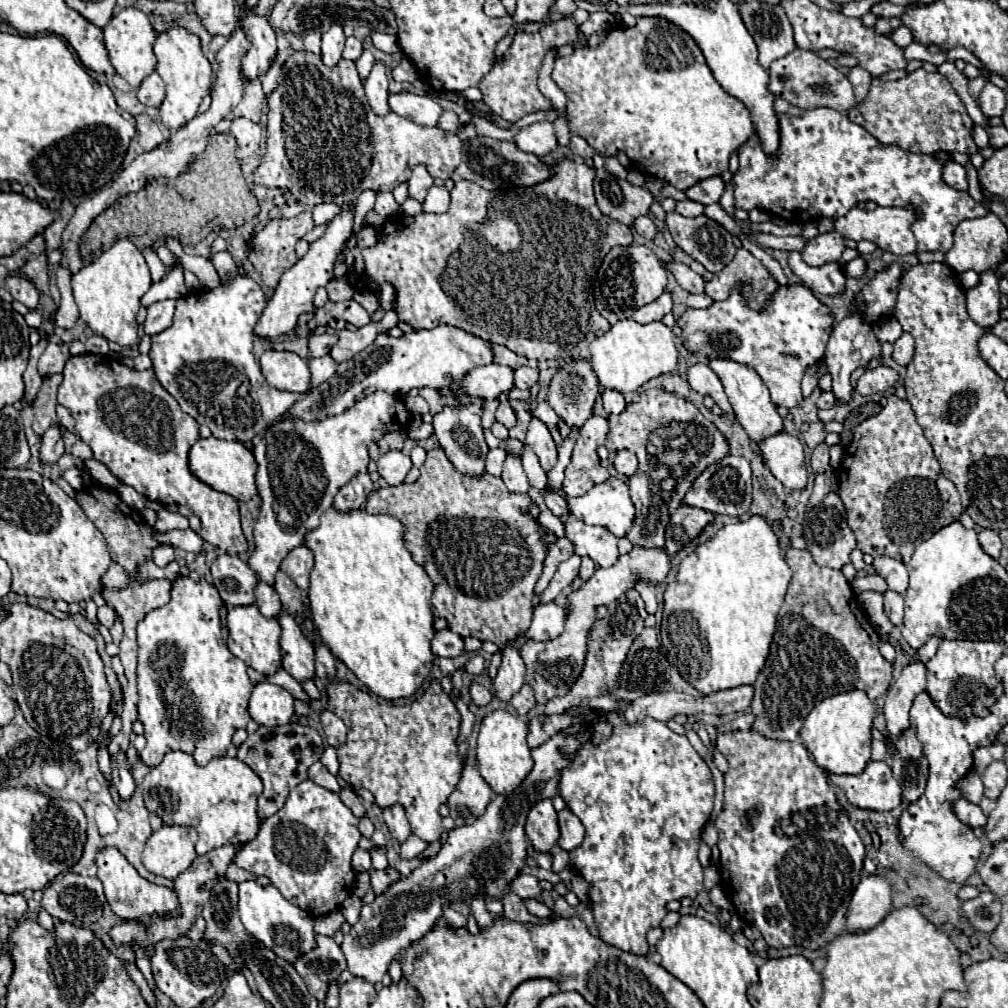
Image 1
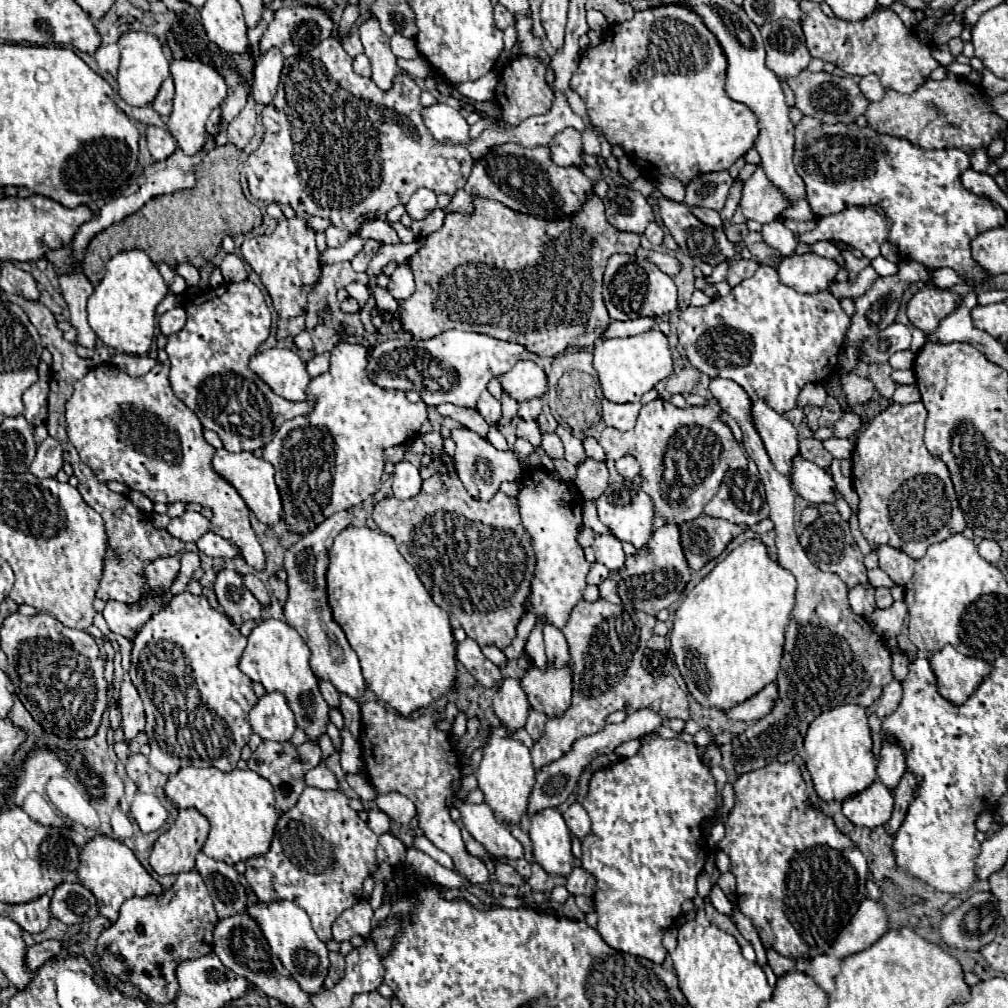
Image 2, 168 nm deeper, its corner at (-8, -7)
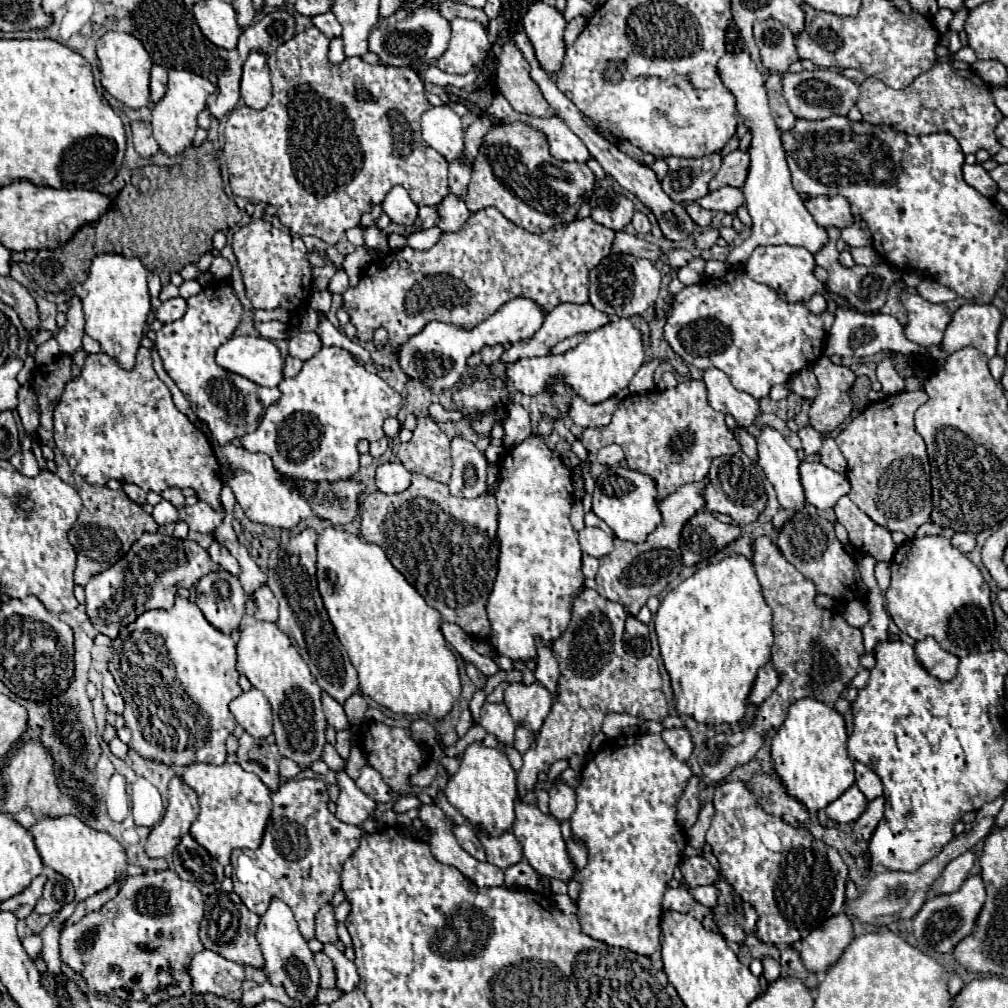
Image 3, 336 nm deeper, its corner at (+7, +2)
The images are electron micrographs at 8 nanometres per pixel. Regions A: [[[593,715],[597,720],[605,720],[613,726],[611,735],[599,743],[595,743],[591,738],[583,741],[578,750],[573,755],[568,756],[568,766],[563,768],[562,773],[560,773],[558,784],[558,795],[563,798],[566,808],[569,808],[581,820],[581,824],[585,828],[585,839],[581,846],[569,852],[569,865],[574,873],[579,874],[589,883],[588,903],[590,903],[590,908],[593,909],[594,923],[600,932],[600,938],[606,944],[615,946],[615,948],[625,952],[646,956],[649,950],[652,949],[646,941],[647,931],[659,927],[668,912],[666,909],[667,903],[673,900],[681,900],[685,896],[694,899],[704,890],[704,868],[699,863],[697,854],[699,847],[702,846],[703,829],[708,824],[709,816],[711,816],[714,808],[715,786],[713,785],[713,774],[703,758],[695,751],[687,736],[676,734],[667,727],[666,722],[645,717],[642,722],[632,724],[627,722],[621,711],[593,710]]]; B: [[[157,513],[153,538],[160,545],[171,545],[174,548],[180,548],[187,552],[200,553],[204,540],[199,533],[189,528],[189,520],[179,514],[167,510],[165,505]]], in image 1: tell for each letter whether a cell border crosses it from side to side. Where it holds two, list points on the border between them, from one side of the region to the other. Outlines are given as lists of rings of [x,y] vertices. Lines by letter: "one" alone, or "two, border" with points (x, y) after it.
A: one
B: two, border (188, 528), (172, 529), (156, 531)

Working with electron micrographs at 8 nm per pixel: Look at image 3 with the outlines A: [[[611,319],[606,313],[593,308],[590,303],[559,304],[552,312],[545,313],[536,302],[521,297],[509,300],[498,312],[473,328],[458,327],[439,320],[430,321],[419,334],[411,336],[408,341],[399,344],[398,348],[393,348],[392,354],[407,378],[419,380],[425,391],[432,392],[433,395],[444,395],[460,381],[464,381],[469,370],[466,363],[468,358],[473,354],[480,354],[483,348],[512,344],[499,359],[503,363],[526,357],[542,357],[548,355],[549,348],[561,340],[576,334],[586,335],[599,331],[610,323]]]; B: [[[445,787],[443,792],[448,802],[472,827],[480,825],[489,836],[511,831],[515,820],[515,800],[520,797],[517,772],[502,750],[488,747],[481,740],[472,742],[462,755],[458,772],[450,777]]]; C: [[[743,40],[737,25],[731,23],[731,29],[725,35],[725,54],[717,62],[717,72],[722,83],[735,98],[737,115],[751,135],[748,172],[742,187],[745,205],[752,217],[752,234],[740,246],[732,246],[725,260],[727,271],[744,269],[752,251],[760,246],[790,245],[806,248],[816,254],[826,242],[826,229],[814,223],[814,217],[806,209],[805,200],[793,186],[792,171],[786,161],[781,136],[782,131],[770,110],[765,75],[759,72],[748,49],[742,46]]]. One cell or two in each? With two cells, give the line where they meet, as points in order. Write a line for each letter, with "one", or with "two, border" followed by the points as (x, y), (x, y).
A: two, border (547, 313), (530, 338), (526, 341), (512, 344)
B: one
C: one

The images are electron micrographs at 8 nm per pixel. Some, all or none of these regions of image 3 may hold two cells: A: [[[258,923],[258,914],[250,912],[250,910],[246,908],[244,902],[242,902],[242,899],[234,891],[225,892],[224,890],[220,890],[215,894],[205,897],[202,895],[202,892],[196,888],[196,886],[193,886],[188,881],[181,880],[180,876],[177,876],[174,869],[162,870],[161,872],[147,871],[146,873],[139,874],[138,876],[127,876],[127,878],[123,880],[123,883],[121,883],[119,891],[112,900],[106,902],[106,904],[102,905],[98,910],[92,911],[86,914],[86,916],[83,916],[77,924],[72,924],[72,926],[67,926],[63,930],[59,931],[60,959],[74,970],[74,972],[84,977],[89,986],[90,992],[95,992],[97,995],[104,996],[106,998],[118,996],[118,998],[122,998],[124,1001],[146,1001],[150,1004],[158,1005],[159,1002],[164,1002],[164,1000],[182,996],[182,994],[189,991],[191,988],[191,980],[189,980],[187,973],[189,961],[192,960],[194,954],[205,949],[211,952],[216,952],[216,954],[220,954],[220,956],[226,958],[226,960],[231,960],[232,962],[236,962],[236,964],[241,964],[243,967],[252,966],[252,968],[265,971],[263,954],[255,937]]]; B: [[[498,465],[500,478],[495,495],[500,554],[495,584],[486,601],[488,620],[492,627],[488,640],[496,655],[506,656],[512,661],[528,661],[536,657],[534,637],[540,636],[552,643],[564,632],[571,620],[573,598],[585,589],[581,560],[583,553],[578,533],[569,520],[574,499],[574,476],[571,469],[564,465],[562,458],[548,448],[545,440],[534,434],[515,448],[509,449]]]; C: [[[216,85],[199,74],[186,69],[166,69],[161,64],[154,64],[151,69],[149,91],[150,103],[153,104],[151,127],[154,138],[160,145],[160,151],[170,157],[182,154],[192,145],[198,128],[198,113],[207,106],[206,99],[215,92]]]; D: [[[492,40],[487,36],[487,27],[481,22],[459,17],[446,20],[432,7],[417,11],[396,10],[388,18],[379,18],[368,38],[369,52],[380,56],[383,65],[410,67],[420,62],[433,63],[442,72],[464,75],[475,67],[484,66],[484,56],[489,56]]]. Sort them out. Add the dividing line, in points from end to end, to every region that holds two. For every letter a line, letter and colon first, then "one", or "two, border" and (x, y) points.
A: two, border (205, 897), (203, 918), (199, 923), (198, 929), (198, 937), (204, 949)
B: one
C: two, border (168, 69), (166, 72), (165, 91), (154, 105)
D: two, border (449, 21), (447, 47), (434, 63)

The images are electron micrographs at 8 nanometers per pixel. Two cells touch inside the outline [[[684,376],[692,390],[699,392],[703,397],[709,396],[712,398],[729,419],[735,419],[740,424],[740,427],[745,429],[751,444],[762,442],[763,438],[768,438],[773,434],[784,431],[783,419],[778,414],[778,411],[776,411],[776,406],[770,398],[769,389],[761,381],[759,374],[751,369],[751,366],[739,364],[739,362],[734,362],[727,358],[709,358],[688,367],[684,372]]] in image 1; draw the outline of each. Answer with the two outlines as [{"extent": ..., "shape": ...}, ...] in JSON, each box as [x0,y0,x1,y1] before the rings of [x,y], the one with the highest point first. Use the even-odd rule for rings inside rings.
[{"extent":[705,358,784,444],"shape":[[[709,358],[705,361],[721,380],[725,395],[732,406],[734,419],[740,424],[740,427],[745,429],[751,444],[762,442],[763,438],[784,431],[783,419],[776,411],[776,406],[770,398],[769,389],[761,381],[759,374],[751,369],[751,366],[739,364],[739,362],[727,358]]]},{"extent":[684,360,734,419],"shape":[[[705,360],[688,367],[684,372],[684,376],[692,390],[699,392],[703,397],[709,396],[712,398],[729,419],[734,419],[733,409],[727,395],[725,395],[721,380]]]}]

